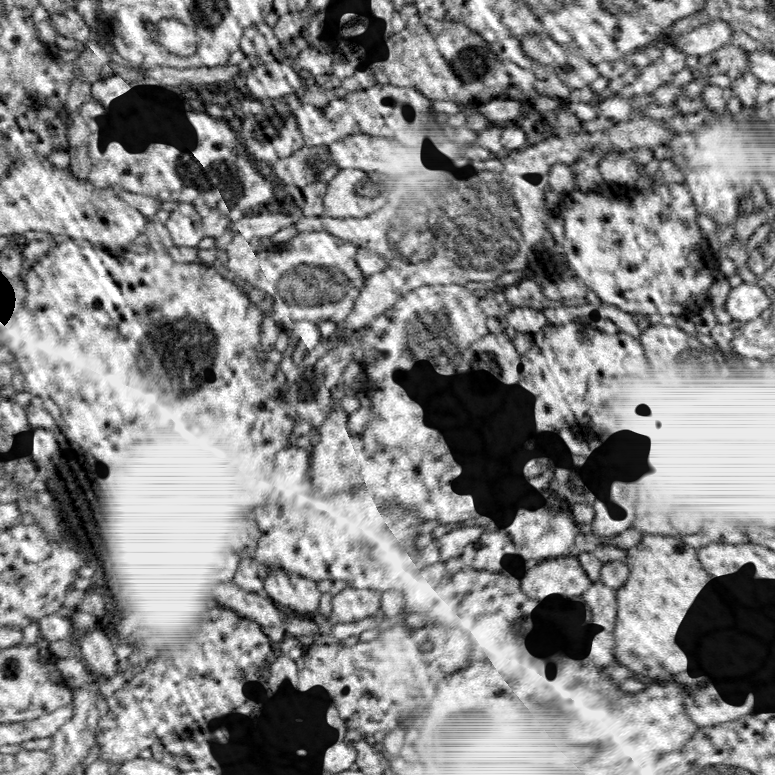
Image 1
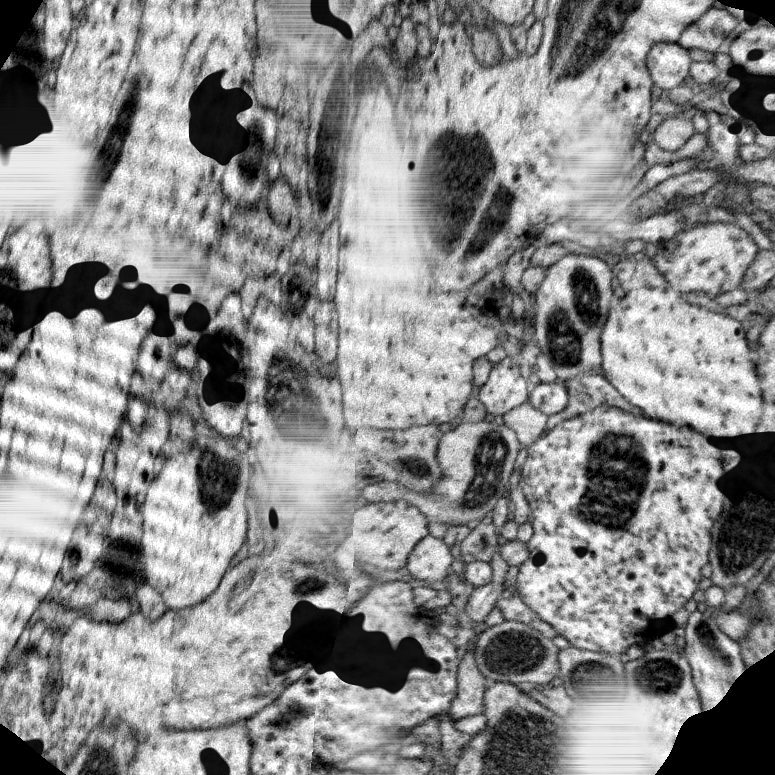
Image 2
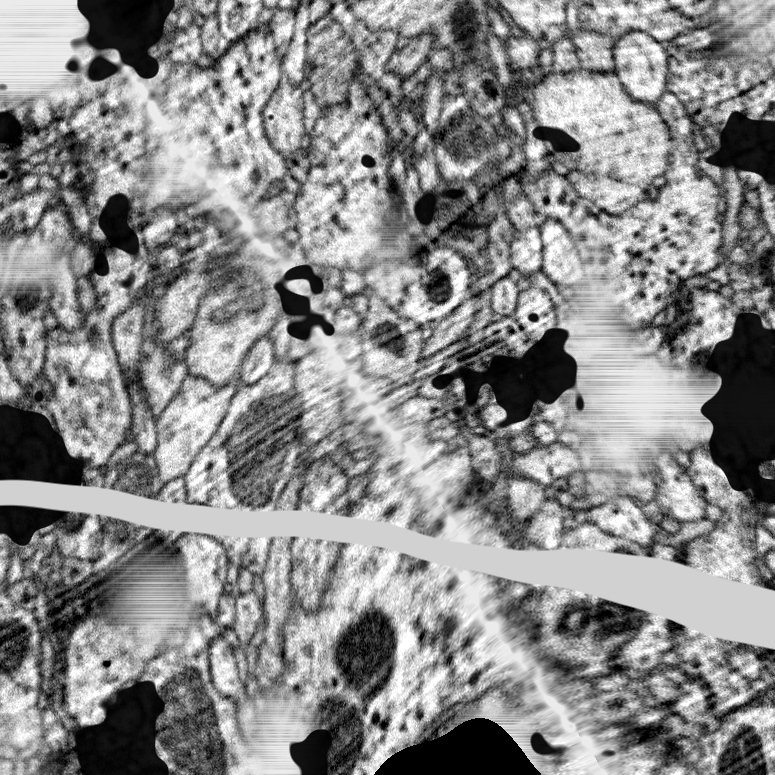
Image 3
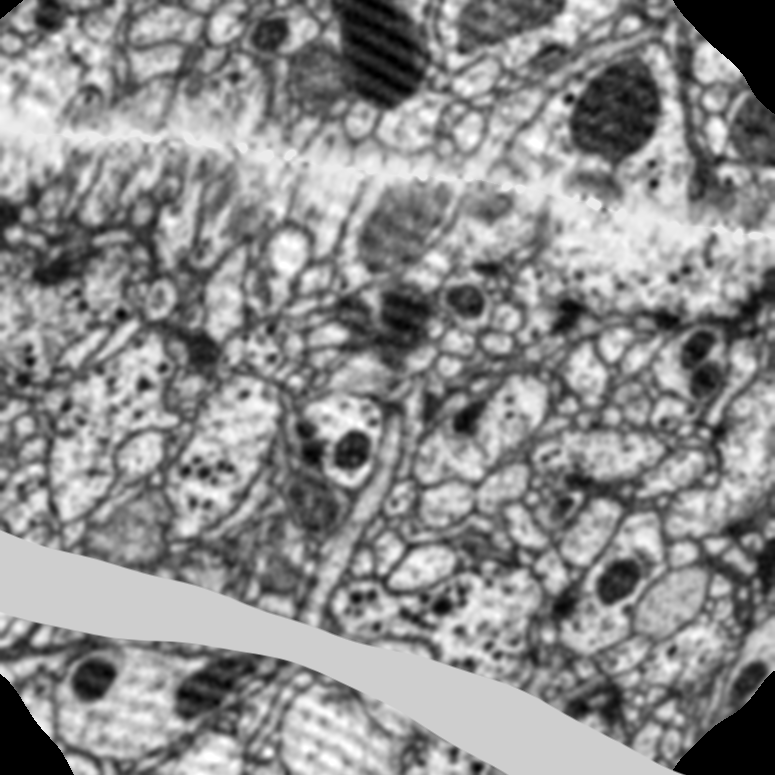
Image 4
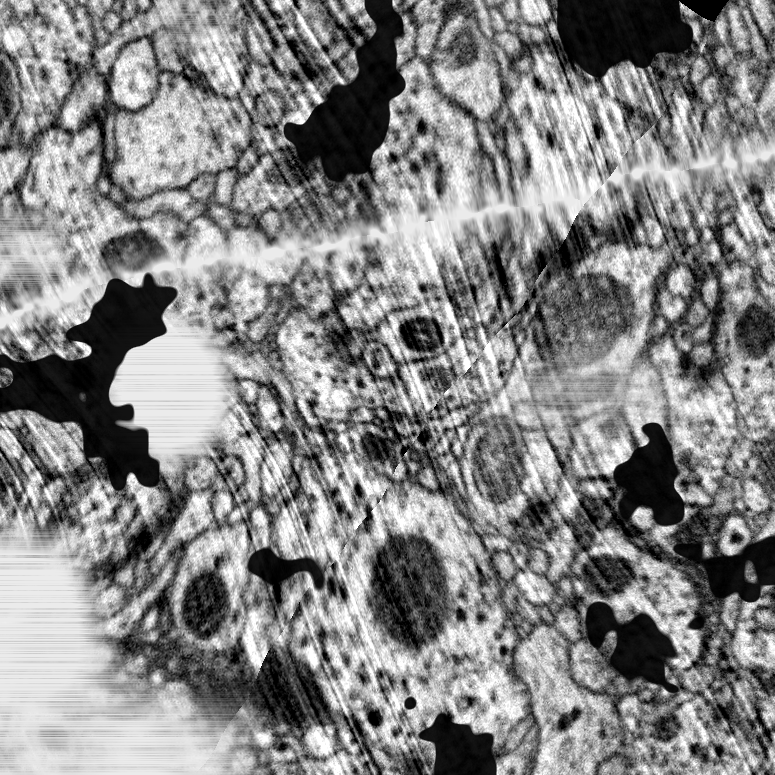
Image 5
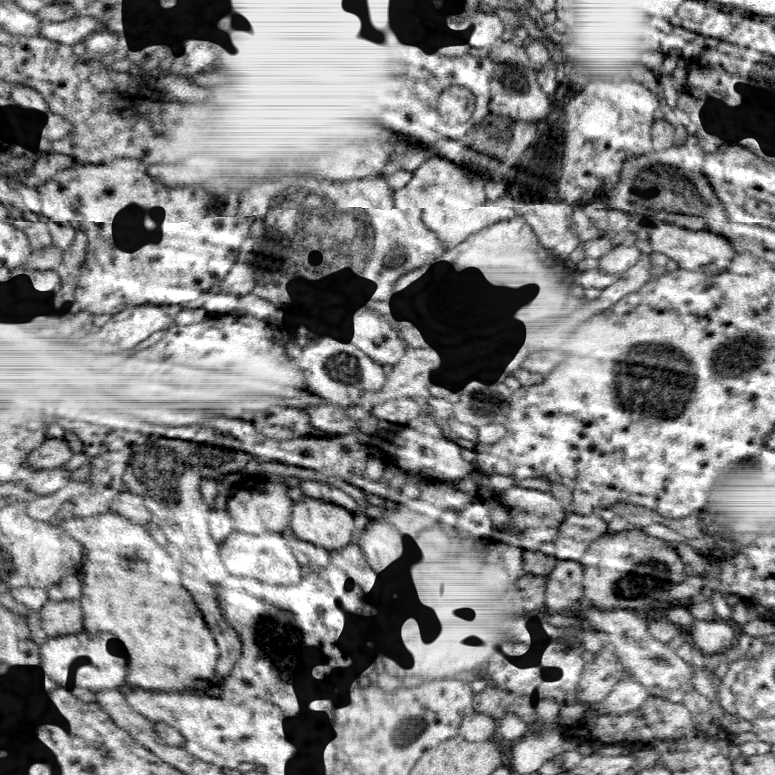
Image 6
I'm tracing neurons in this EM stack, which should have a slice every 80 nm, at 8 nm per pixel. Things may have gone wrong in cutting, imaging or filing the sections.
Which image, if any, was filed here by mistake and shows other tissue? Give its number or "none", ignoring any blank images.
2

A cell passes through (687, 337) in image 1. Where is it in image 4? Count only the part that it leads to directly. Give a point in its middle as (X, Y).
(142, 453)

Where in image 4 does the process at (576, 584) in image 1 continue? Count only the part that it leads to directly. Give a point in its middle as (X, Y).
(424, 565)

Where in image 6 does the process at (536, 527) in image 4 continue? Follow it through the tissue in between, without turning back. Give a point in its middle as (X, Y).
(389, 547)

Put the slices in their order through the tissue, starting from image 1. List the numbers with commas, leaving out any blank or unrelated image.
1, 5, 6, 3, 4

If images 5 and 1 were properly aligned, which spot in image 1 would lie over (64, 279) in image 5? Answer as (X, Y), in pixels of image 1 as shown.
(478, 681)

